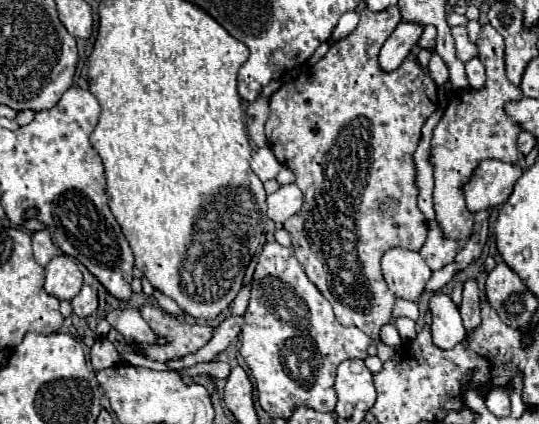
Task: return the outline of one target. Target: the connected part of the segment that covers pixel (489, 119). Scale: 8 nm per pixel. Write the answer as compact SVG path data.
M485 24L481 28L477 48L479 48L481 62L487 68L487 82L479 90L465 88L461 92L459 90L451 92L447 108L433 130L433 140L429 148L431 152L429 162L433 164L433 176L435 176L433 204L435 204L437 224L443 236L451 240L465 240L473 232L473 214L467 210L461 186L469 182L479 162L487 158L497 158L509 164L523 162L523 156L517 148L517 136L521 132L521 126L513 122L505 112L505 106L513 100L521 100L523 92L521 88L513 86L505 76L503 36L491 24Z

